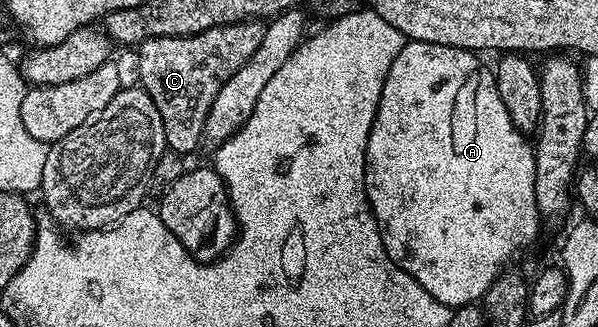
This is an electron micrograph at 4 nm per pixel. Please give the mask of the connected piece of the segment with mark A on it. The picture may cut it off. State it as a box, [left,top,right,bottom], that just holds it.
[366,40,544,309]

